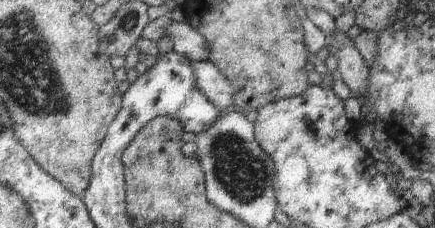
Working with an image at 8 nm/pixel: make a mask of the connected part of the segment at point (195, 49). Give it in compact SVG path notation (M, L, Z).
M173 21L166 34L174 40L174 50L185 55L192 62L208 61L210 44L205 35L198 33L190 23Z

